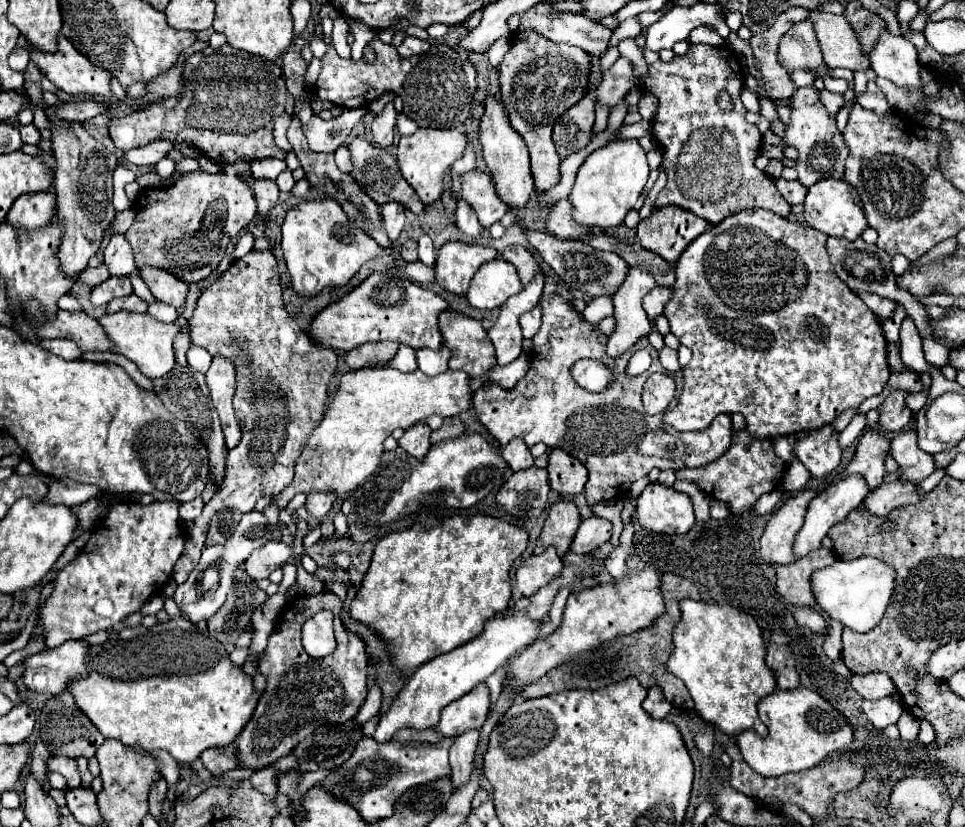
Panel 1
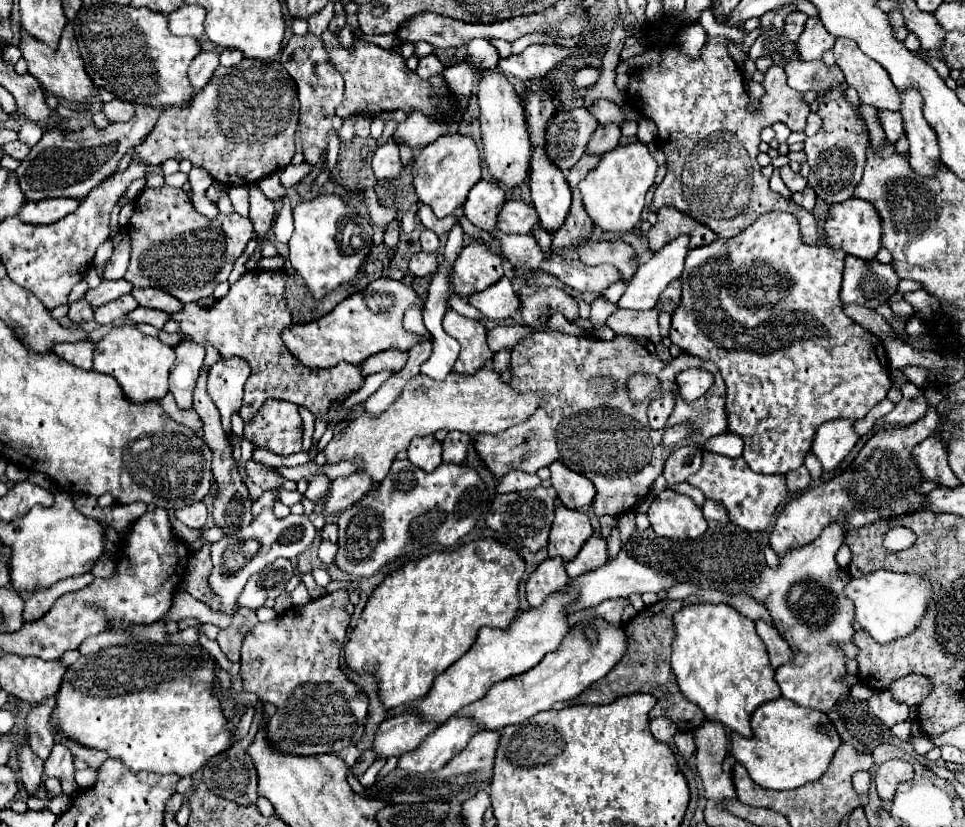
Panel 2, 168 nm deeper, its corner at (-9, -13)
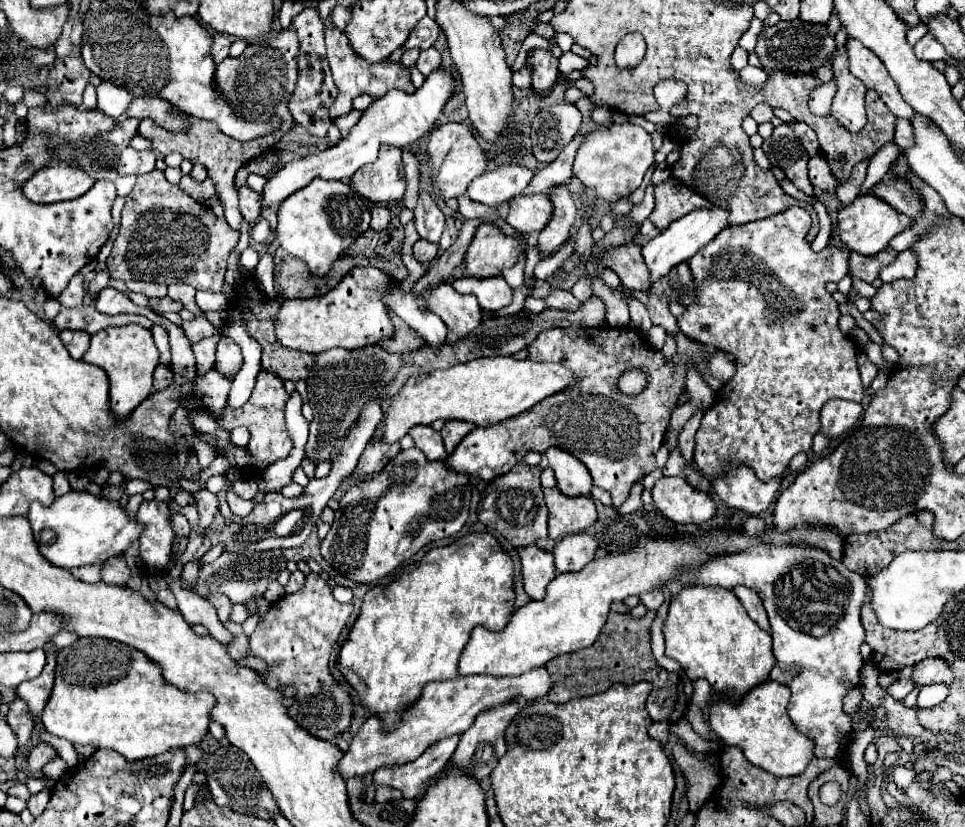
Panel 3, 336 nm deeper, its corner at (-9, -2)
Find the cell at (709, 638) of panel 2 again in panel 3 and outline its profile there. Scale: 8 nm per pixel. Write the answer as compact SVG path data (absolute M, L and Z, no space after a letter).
M687 585L683 587L673 601L669 603L669 617L663 625L665 635L665 655L675 659L689 679L707 679L717 693L723 693L729 699L739 699L747 689L765 681L769 677L771 667L775 665L771 651L771 635L763 631L749 615L743 611L743 605L735 597L731 589L725 587L703 587L703 585Z

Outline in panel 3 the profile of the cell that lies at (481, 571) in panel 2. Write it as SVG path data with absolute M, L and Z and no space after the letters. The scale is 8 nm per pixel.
M469 533L469 535L457 539L451 545L431 549L419 563L411 565L411 569L407 569L399 577L395 577L393 583L389 583L385 587L375 587L371 593L365 593L365 599L363 599L363 605L361 605L361 613L359 613L359 617L357 617L357 621L355 621L355 625L353 625L347 641L345 641L345 645L341 647L341 653L339 653L339 671L343 673L345 681L355 689L361 705L367 711L371 711L373 715L377 715L381 719L383 731L393 731L399 725L401 715L421 697L421 689L429 681L447 681L447 679L455 679L459 675L457 663L459 663L461 651L467 645L467 641L471 637L471 631L477 625L481 625L481 627L485 627L489 631L501 631L505 627L505 623L511 619L511 613L513 613L513 601L515 601L515 593L513 593L513 561L511 561L511 557L499 547L499 543L497 543L497 539L493 535L487 535L487 533Z

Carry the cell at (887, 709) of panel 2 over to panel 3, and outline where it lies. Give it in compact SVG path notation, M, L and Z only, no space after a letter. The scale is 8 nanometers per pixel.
M903 667L901 671L897 671L897 681L887 689L887 693L895 699L905 699L911 693L911 689L915 687L911 673L913 673L913 667Z

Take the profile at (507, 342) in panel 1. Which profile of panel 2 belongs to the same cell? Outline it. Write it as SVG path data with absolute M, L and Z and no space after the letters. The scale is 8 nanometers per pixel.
M503 348L503 350L499 350L499 354L495 354L493 368L497 372L505 372L505 370L511 368L511 352L513 352L511 348Z

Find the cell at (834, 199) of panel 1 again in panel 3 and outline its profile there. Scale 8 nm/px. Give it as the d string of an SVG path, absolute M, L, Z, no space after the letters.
M865 195L865 197L857 197L851 205L845 205L839 215L837 215L837 235L843 241L843 245L849 251L861 253L861 255L877 255L879 251L883 251L889 241L899 235L901 231L905 231L911 225L911 219L895 209L891 209L883 199L875 197L875 195Z

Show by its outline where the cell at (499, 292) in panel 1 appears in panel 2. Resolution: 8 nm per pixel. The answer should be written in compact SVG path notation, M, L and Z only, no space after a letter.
M503 276L499 282L495 282L493 286L489 286L487 290L481 290L479 294L471 294L469 302L489 320L507 320L511 318L521 302L519 296L511 284L511 280L507 276Z

